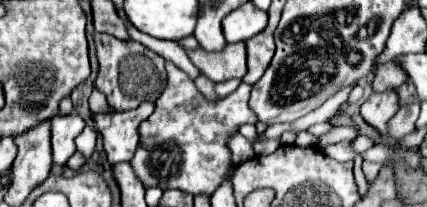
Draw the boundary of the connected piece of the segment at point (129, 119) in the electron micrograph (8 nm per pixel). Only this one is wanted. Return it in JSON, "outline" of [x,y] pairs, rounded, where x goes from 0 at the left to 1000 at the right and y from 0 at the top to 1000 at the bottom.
{"outline":[[[326,502],[316,531],[265,541],[265,551],[213,551],[232,647],[241,657],[241,715],[255,792],[302,783],[307,734],[316,734],[326,696],[321,609],[335,580],[335,541],[358,541],[363,502]]]}

